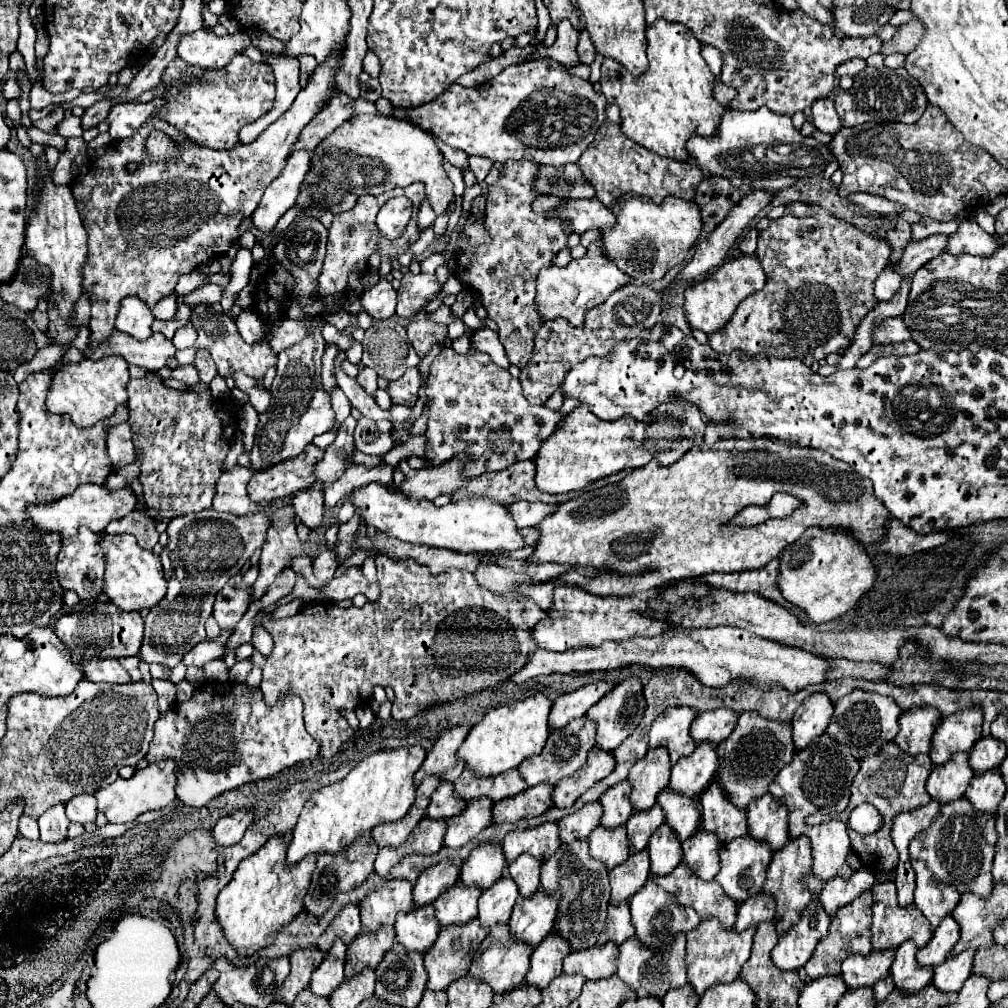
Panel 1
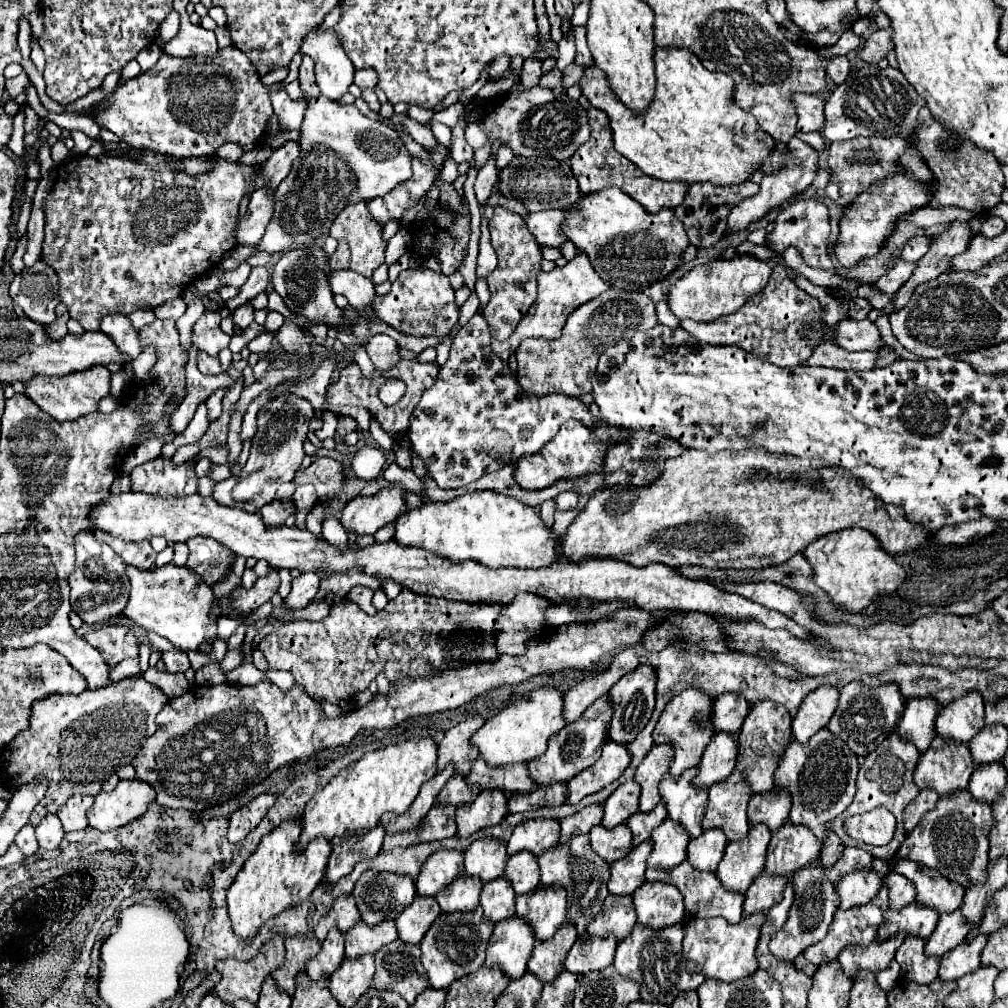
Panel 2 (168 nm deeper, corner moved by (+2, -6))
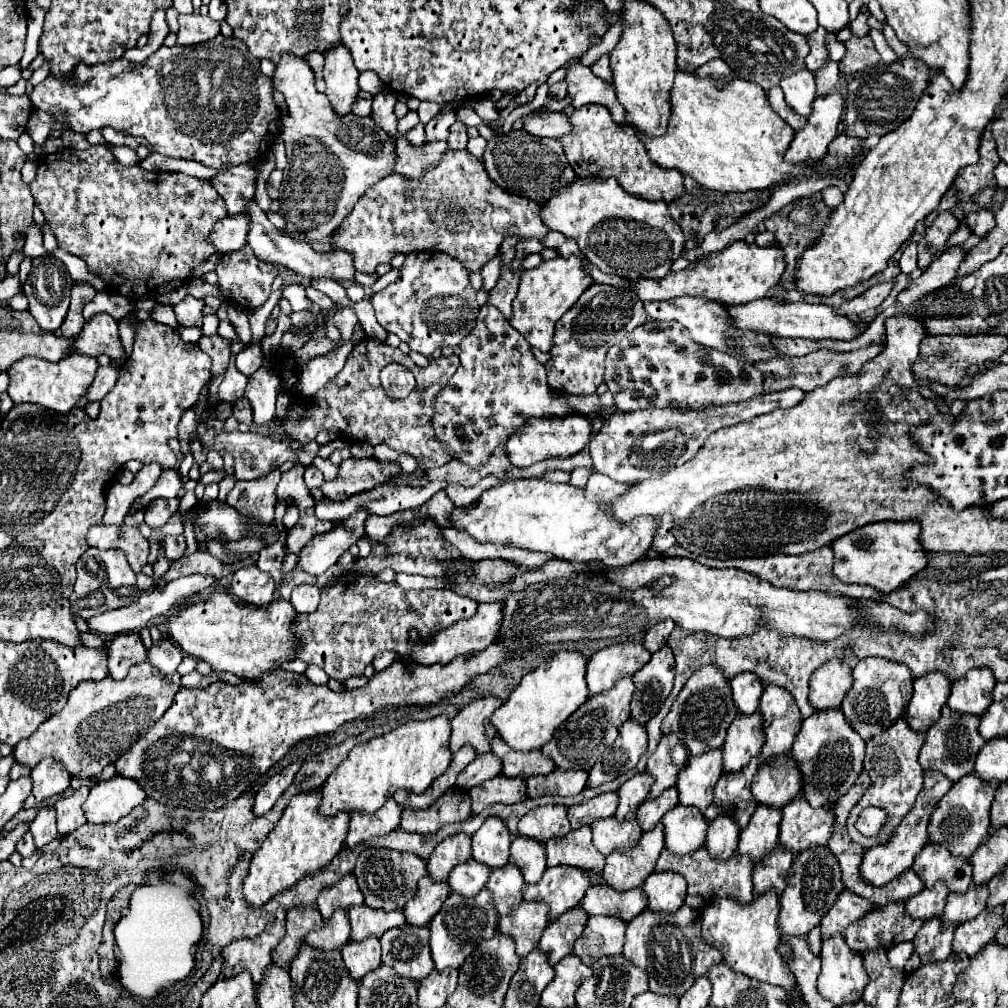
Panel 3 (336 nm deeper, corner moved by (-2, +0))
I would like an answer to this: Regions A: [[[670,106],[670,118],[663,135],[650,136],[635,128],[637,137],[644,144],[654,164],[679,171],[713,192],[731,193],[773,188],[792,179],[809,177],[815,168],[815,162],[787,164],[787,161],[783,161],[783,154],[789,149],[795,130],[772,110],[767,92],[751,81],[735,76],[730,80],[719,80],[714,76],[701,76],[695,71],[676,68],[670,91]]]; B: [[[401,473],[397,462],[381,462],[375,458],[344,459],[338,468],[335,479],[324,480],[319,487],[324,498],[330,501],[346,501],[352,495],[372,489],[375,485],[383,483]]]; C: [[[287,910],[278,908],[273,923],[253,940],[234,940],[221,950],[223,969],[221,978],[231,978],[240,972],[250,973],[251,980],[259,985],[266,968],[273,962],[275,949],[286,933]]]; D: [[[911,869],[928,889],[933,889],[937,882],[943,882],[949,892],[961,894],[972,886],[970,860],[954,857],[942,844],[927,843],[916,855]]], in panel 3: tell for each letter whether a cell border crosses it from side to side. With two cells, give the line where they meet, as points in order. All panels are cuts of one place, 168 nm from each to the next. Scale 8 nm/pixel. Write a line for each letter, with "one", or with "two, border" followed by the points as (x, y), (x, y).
A: one
B: one
C: one
D: one

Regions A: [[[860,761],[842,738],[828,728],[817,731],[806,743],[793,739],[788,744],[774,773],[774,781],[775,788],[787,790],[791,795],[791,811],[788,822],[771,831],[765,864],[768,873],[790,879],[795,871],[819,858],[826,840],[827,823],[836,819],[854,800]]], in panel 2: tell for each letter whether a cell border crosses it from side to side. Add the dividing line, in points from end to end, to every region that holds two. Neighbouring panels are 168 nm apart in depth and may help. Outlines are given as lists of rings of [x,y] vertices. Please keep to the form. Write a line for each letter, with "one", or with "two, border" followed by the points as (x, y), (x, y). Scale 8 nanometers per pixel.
A: two, border (789, 819), (795, 824), (806, 826), (823, 841)

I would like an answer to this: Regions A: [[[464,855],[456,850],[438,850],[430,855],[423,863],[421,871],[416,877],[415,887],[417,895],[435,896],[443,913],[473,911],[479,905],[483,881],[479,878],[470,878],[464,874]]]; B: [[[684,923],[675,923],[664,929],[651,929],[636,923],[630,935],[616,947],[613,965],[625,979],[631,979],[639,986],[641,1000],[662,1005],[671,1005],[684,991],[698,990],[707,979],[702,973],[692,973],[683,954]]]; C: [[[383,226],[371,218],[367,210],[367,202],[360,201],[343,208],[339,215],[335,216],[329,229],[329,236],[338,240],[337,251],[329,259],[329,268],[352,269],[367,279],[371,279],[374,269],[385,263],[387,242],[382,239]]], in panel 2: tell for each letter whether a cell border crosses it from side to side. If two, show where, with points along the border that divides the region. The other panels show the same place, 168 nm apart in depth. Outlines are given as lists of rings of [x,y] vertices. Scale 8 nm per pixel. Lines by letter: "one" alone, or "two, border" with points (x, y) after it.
A: two, border (463, 874), (458, 875), (435, 896)
B: one
C: two, border (339, 242), (343, 240), (349, 248), (347, 264), (349, 267)

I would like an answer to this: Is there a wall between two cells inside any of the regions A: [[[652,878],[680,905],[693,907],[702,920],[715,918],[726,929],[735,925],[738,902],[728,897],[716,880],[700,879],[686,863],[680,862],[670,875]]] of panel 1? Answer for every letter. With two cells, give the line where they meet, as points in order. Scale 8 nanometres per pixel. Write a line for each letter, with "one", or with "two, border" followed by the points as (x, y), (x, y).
A: one

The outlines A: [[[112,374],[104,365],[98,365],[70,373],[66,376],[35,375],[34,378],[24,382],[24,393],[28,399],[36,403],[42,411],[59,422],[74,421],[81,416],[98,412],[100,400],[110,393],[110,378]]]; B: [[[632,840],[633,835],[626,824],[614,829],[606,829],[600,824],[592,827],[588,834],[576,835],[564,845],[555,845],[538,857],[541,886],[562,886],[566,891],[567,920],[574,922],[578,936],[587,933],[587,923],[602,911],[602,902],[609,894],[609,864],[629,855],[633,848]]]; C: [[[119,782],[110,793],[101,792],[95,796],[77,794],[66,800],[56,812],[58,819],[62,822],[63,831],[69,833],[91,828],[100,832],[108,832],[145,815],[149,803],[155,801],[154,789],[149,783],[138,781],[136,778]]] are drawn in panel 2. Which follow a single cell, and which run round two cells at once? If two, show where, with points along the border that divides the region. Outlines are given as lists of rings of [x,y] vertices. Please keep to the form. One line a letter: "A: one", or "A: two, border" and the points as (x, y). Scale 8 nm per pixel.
A: one
B: two, border (588, 834), (591, 848), (609, 863)
C: two, border (94, 796), (93, 802), (85, 812), (88, 828)

